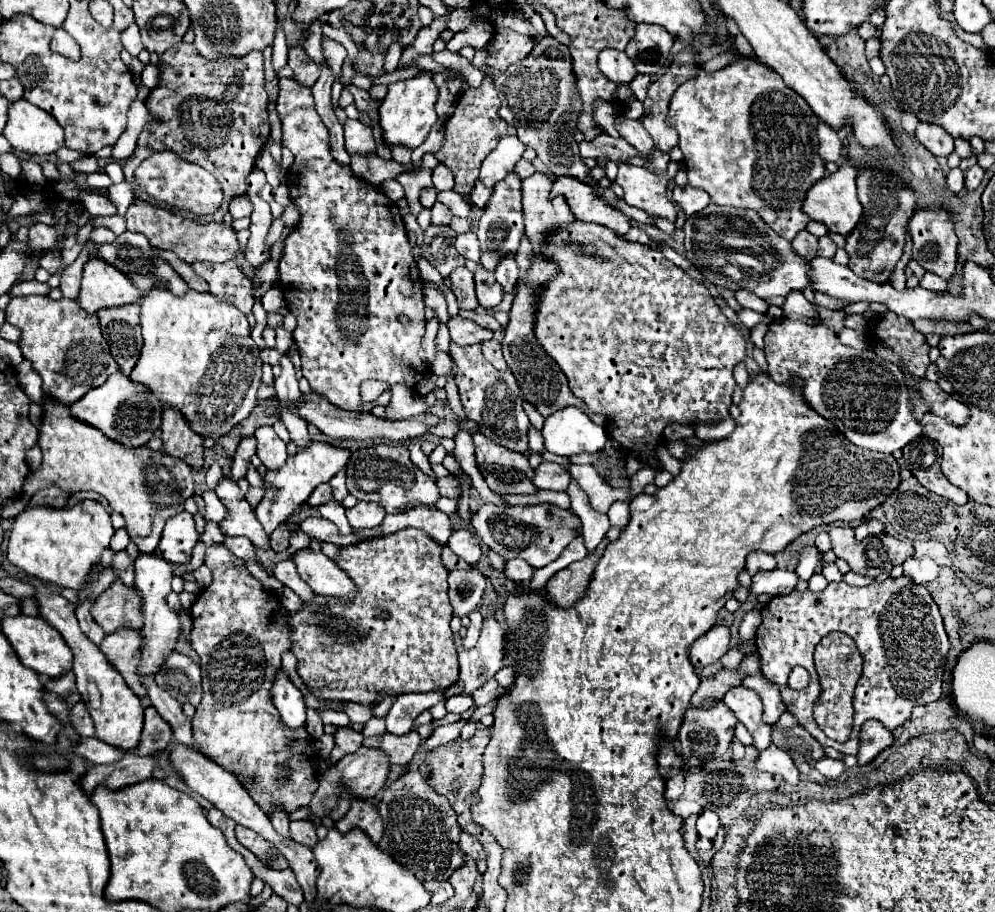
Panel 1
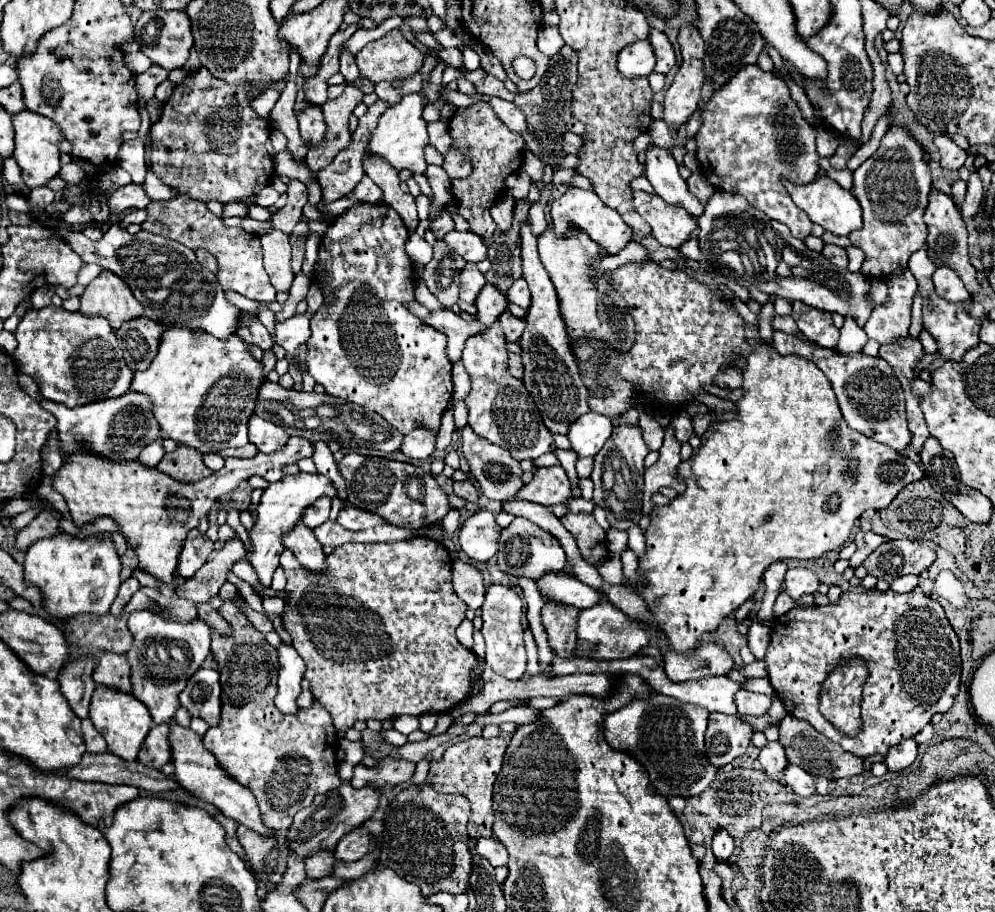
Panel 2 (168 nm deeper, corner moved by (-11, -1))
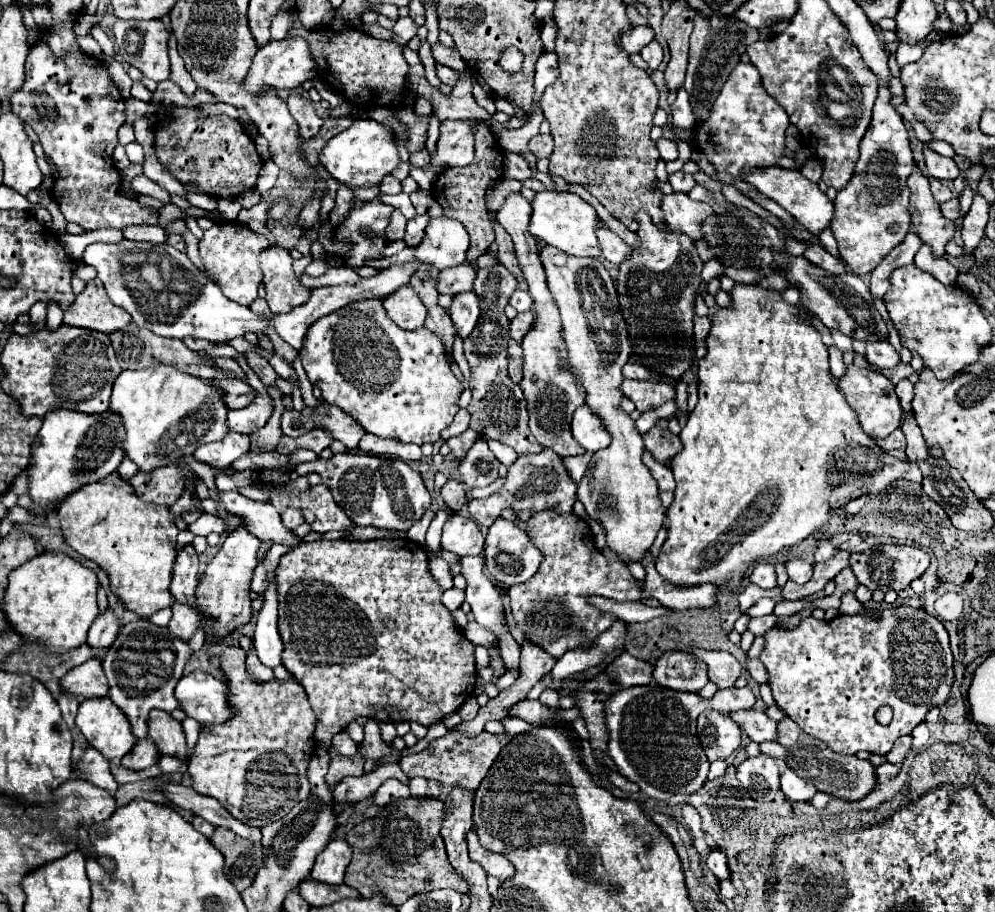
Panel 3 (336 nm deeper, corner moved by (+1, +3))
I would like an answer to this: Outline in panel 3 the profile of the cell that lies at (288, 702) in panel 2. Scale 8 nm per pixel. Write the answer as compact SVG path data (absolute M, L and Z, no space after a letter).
M276 577L270 579L268 587L262 593L262 607L258 613L256 623L256 635L254 635L254 647L258 653L258 659L262 665L274 669L282 663L282 639L278 633L278 587Z

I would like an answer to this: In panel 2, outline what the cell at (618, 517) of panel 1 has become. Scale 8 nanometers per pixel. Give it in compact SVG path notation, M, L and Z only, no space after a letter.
M630 525L630 529L628 529L628 547L638 555L638 557L642 557L642 553L644 553L644 533L642 533L642 529L640 529L640 525Z

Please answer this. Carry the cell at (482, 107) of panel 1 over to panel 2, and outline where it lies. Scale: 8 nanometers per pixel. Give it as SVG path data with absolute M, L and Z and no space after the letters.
M476 101L466 109L458 109L454 117L448 121L450 137L454 149L460 149L472 161L472 173L466 179L452 183L452 193L458 201L460 215L470 223L470 231L482 235L484 239L492 237L496 231L496 223L490 217L490 205L504 191L504 181L508 175L522 167L522 133L510 131L494 113L494 109L486 101Z

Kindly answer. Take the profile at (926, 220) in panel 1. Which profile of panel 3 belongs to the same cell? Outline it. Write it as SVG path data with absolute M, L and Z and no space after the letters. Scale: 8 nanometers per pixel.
M914 169L908 177L908 189L910 189L910 215L912 215L912 231L918 233L918 237L934 249L936 257L944 257L946 243L954 237L956 225L950 219L944 219L940 215L938 203L932 197L928 177Z

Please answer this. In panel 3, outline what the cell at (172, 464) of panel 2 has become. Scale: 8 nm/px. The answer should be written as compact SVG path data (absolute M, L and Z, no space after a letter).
M168 465L164 469L154 469L152 473L138 473L130 479L130 483L140 501L172 507L184 491L180 475L178 465Z

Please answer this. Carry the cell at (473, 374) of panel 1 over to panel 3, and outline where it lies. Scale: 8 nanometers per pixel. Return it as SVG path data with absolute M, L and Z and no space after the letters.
M494 265L476 271L474 293L480 297L480 321L470 337L464 339L464 355L470 365L470 391L472 401L468 411L472 415L470 427L478 431L482 437L498 439L504 445L510 445L518 455L540 453L542 445L532 437L528 429L528 407L522 395L520 385L512 383L508 377L508 317L504 307L508 305L508 297L516 289L514 275L508 273L504 265Z

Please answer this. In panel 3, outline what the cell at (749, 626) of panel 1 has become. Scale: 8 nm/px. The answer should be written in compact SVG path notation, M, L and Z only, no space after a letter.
M758 563L750 575L750 581L762 589L774 589L776 587L776 573L770 563Z

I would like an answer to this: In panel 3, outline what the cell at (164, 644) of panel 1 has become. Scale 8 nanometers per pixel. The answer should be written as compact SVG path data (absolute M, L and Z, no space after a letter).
M132 621L122 627L110 651L102 659L102 667L110 685L108 697L118 705L130 721L136 739L146 739L150 709L174 711L180 703L174 697L174 687L184 675L184 665L190 659L188 643L168 637L170 631L150 621Z

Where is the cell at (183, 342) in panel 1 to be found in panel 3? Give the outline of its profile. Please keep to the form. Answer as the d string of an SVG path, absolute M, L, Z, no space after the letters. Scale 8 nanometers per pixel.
M158 365L140 371L122 371L112 387L110 411L120 415L122 425L126 429L126 437L122 445L124 455L130 461L134 461L138 465L138 471L142 473L152 473L152 469L172 465L176 463L176 459L184 455L192 455L200 445L218 441L228 433L228 425L226 425L228 407L222 403L220 393L208 381L200 381L192 375L180 373L178 367L170 367L170 365Z

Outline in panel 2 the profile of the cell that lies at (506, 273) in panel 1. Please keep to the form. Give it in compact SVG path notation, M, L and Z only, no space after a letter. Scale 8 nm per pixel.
M520 277L520 279L516 279L512 283L512 287L508 289L508 301L520 305L522 309L528 309L528 305L530 305L530 293L528 293L528 283L524 281L524 277Z

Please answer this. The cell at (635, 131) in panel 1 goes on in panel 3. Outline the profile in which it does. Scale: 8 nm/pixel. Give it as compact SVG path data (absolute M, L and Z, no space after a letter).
M672 193L662 199L662 211L666 217L666 223L672 231L684 233L690 239L698 241L704 237L702 223L706 217L710 217L714 211L708 203L692 201L684 193Z

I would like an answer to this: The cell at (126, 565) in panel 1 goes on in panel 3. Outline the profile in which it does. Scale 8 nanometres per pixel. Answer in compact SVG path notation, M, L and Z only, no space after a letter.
M106 609L104 615L98 615L92 629L88 631L88 645L96 649L94 657L102 657L102 649L108 649L112 645L112 641L116 639L120 625L116 621L116 615Z

